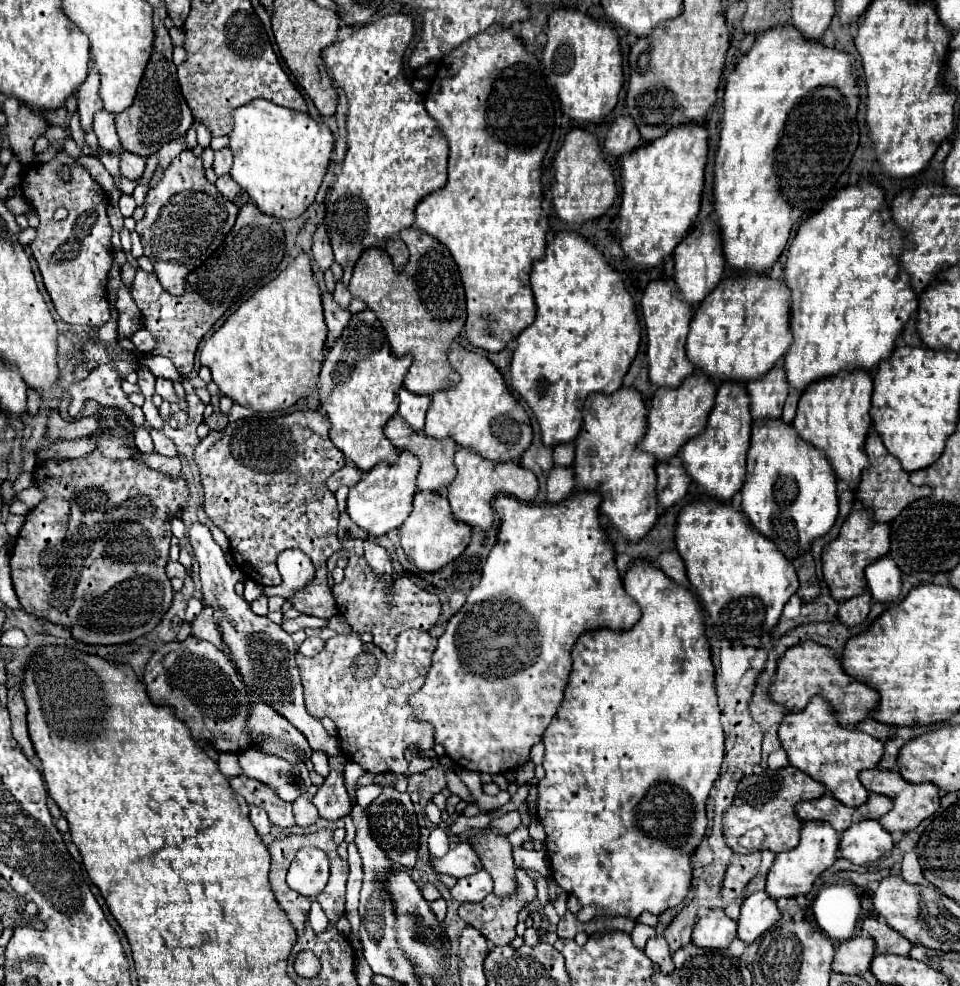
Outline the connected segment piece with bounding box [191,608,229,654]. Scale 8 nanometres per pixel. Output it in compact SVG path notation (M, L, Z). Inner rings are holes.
M203 608L203 612L191 622L191 630L193 630L193 636L197 638L205 638L209 642L213 642L217 648L221 648L225 654L227 652L227 646L223 644L223 640L219 638L219 630L217 630L217 624L213 622L213 612L209 608Z

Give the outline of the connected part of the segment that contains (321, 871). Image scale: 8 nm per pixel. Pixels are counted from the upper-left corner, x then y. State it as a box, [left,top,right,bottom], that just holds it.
[287,846,329,896]

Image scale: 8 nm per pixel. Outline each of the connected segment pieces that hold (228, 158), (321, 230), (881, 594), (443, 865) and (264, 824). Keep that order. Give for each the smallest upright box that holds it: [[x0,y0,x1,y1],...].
[[213,148,233,176],[313,226,333,272],[865,556,901,604],[431,842,481,878],[251,806,271,836]]

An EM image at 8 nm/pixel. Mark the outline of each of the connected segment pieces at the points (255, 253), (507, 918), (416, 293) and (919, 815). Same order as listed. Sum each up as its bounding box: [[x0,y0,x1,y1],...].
[[131,204,285,376],[461,868,535,946],[349,228,465,396],[859,768,939,832]]

